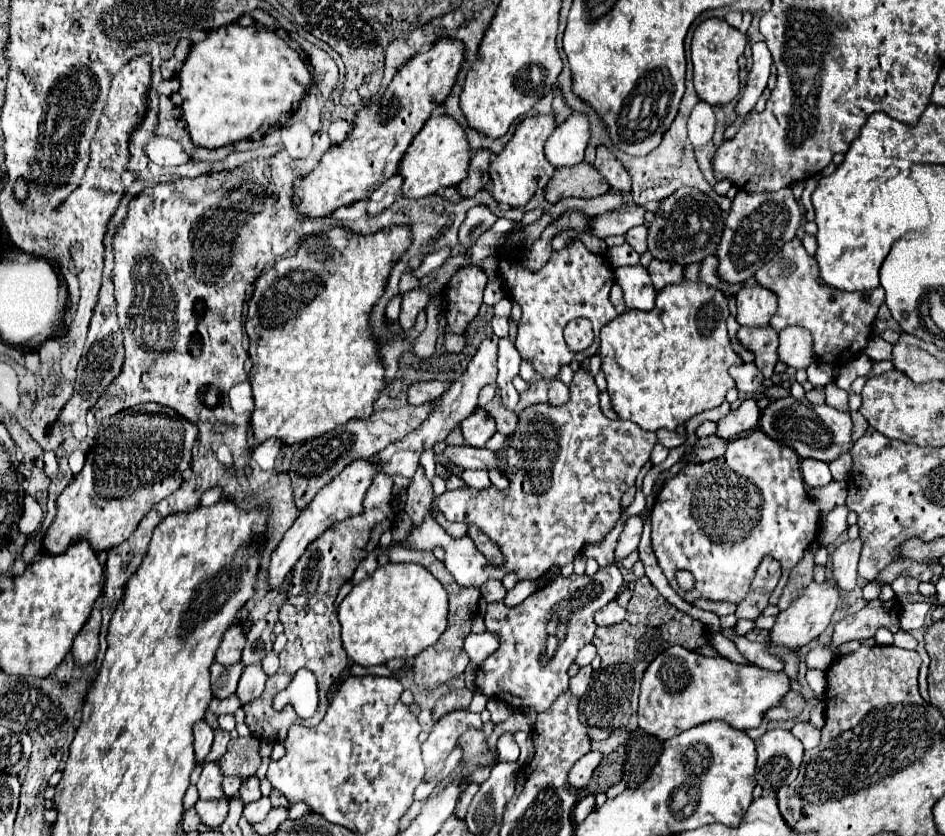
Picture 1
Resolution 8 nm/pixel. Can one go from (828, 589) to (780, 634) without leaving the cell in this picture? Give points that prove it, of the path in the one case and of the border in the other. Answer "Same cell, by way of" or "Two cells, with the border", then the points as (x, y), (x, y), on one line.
Same cell, by way of (802, 615)

